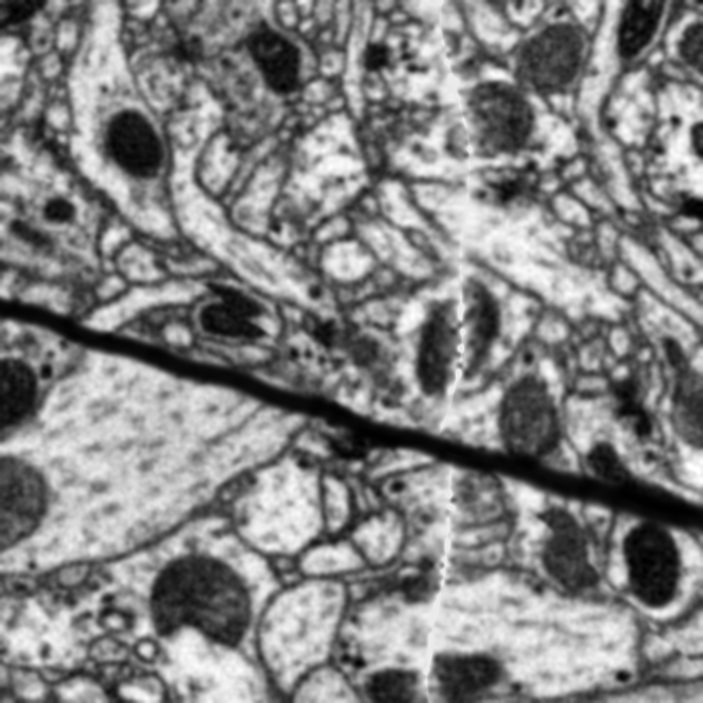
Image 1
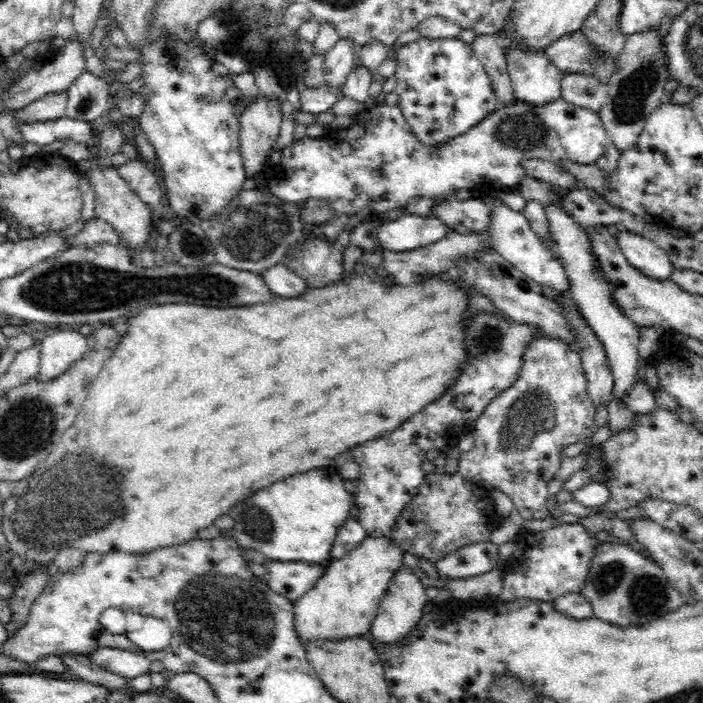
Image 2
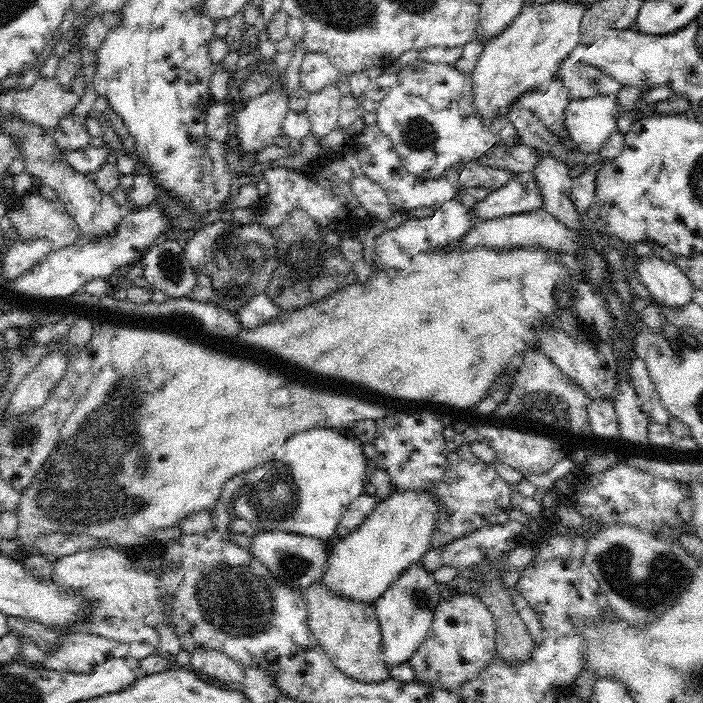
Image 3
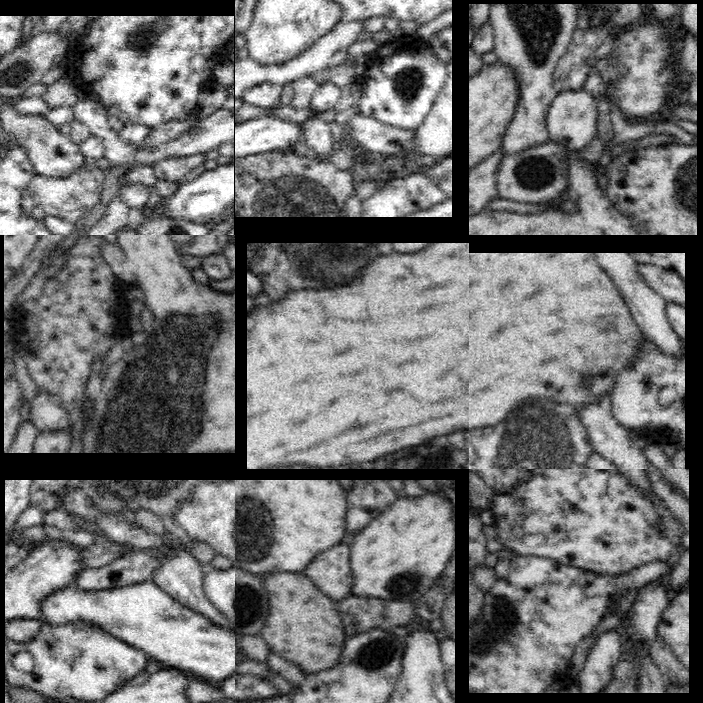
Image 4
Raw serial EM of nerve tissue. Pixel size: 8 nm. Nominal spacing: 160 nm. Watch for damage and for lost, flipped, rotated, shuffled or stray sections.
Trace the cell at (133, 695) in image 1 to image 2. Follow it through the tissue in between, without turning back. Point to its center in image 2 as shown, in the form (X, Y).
(194, 691)

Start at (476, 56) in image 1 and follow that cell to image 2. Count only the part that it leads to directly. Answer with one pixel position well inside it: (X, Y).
(444, 91)

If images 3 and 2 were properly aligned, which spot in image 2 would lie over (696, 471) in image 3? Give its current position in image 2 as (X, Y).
(683, 503)

